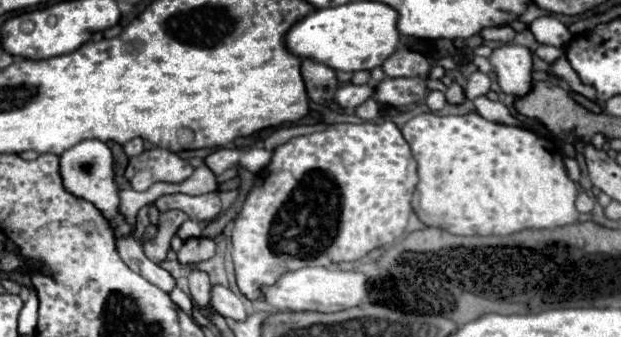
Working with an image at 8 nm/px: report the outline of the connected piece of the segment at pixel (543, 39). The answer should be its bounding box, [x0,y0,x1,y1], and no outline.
[531,16,571,48]

